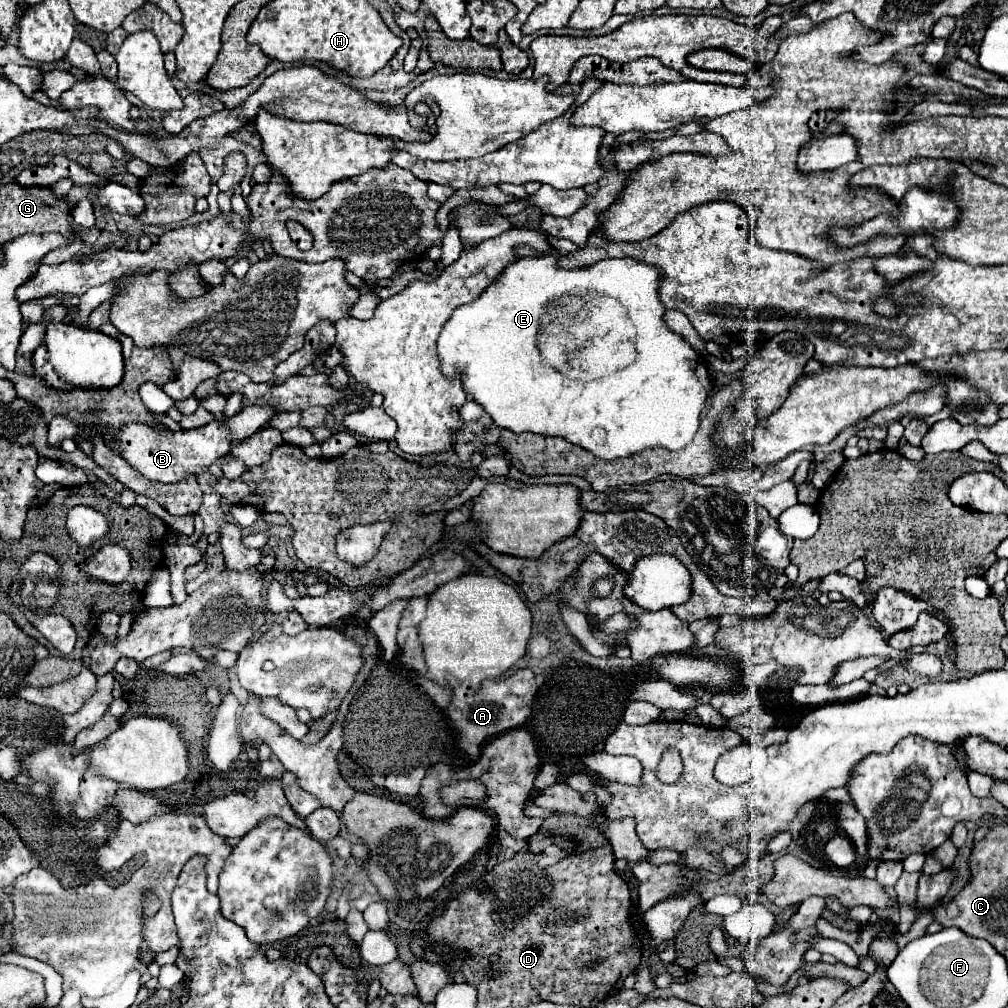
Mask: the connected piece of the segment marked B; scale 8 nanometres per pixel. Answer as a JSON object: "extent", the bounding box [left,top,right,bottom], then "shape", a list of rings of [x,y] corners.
{"extent":[114,403,280,483],"shape":[[[268,403],[266,405],[248,405],[248,407],[244,407],[244,411],[240,411],[240,415],[234,415],[232,419],[226,419],[224,423],[212,421],[208,425],[180,431],[180,433],[172,433],[166,429],[158,431],[158,429],[152,429],[142,423],[128,423],[128,427],[124,427],[124,431],[120,433],[120,441],[116,443],[114,449],[118,449],[122,453],[122,457],[128,459],[128,463],[132,467],[136,467],[148,479],[162,481],[162,483],[176,483],[182,477],[186,477],[186,473],[192,473],[192,475],[202,473],[218,457],[226,455],[236,445],[236,441],[240,443],[240,441],[252,437],[258,429],[266,427],[270,423],[270,419],[278,413],[280,413],[280,409],[276,409]]]}

